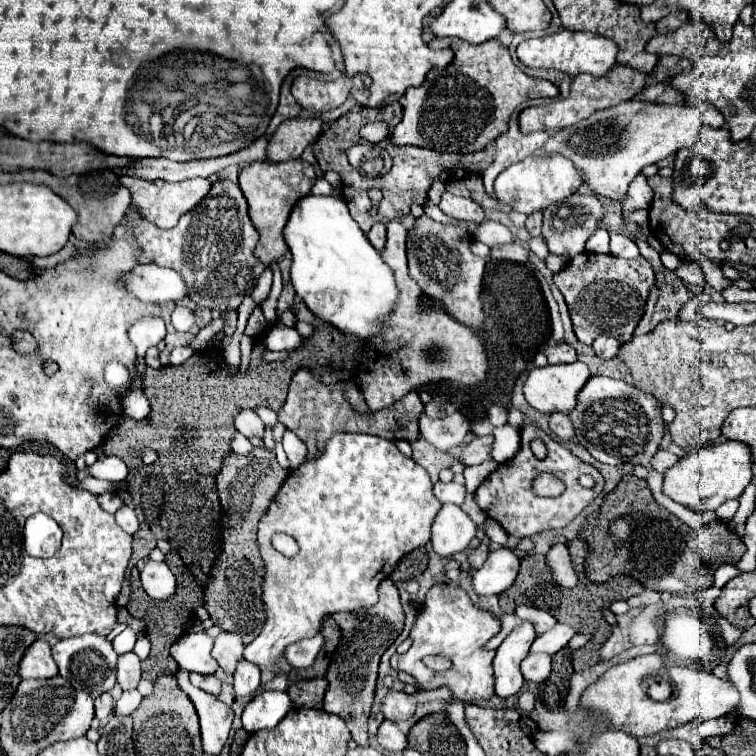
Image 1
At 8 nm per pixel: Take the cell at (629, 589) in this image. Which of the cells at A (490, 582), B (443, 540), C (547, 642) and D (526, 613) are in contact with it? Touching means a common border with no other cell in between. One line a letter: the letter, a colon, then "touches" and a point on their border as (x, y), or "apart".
A: touches (514, 581)
B: apart
C: touches (568, 624)
D: touches (538, 608)

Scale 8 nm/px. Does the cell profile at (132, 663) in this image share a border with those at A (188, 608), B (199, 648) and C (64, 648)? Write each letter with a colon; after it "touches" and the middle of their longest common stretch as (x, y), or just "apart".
A: touches (141, 669)
B: apart
C: touches (115, 669)

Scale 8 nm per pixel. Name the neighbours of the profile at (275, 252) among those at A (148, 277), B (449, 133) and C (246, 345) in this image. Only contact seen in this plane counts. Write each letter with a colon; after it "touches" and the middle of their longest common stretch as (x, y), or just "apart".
A: apart
B: apart
C: apart

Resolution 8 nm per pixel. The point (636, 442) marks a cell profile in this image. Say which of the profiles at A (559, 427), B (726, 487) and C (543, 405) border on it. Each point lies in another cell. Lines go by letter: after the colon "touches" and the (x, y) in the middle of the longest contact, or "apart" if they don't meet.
A: touches (574, 427)
B: touches (674, 499)
C: touches (579, 392)

